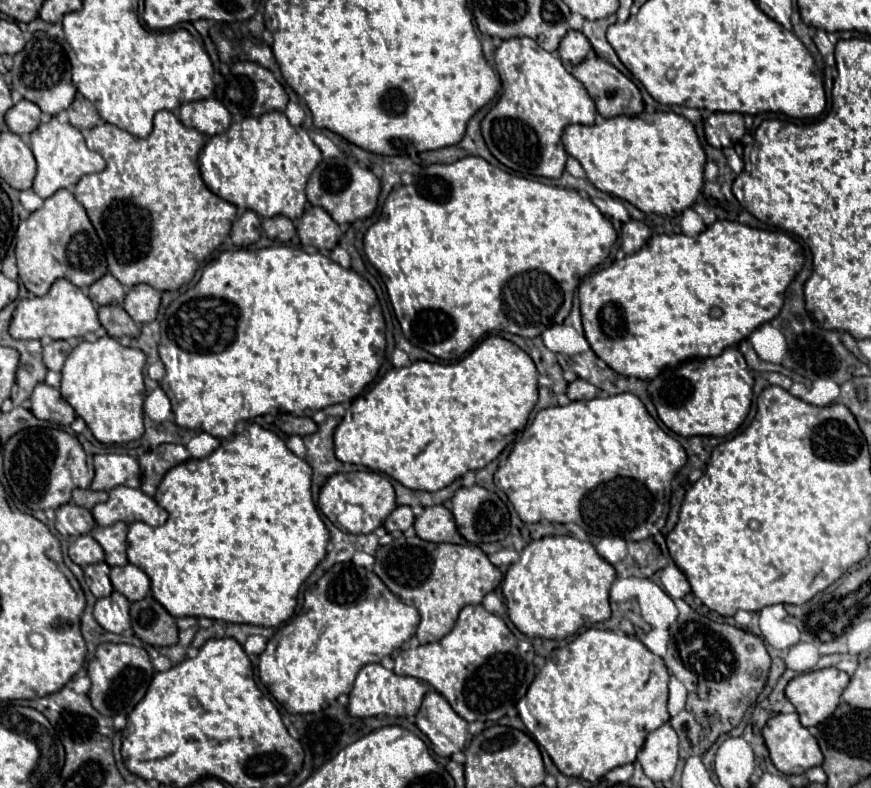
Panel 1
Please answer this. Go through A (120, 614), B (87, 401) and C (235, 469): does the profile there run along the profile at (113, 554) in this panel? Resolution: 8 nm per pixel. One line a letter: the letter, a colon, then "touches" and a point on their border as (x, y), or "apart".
A: apart
B: apart
C: touches (126, 544)

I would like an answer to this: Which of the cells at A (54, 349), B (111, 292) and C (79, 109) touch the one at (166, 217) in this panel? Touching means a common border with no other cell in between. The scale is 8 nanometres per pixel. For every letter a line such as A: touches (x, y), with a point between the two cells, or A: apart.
A: apart
B: touches (117, 279)
C: touches (93, 127)

